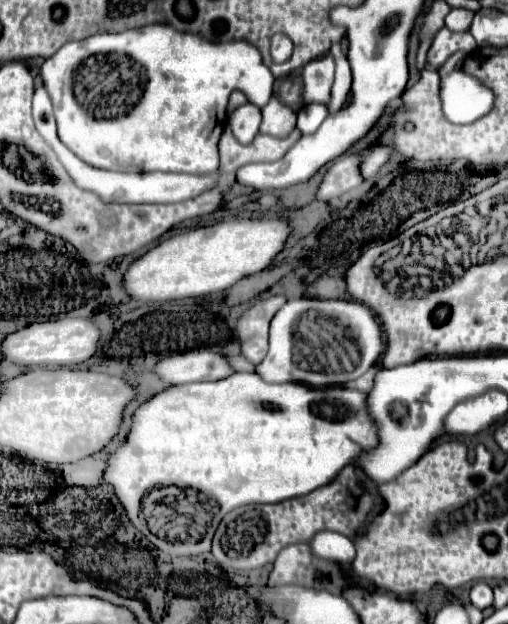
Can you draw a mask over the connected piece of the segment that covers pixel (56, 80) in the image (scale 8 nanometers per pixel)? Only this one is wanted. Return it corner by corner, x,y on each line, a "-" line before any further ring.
148,24
136,30
126,30
118,34
94,34
86,40
78,42
68,42
64,44
54,56
50,56
40,70
40,76
44,80
44,86
54,102
54,116
58,124
58,136
60,140
86,164
98,166
104,170
118,170
118,172
150,172
150,170
166,170
166,172
188,172
188,174
208,174
210,170
220,166
220,156
218,156
218,140
226,124
226,106
230,100
230,94
234,90
240,90
248,96
248,100
262,108
268,104
268,100
274,96
274,76
264,66
260,50
246,42
246,40
232,40
232,42
212,42
206,40
200,34
188,34
188,32
178,32
170,28
168,24

